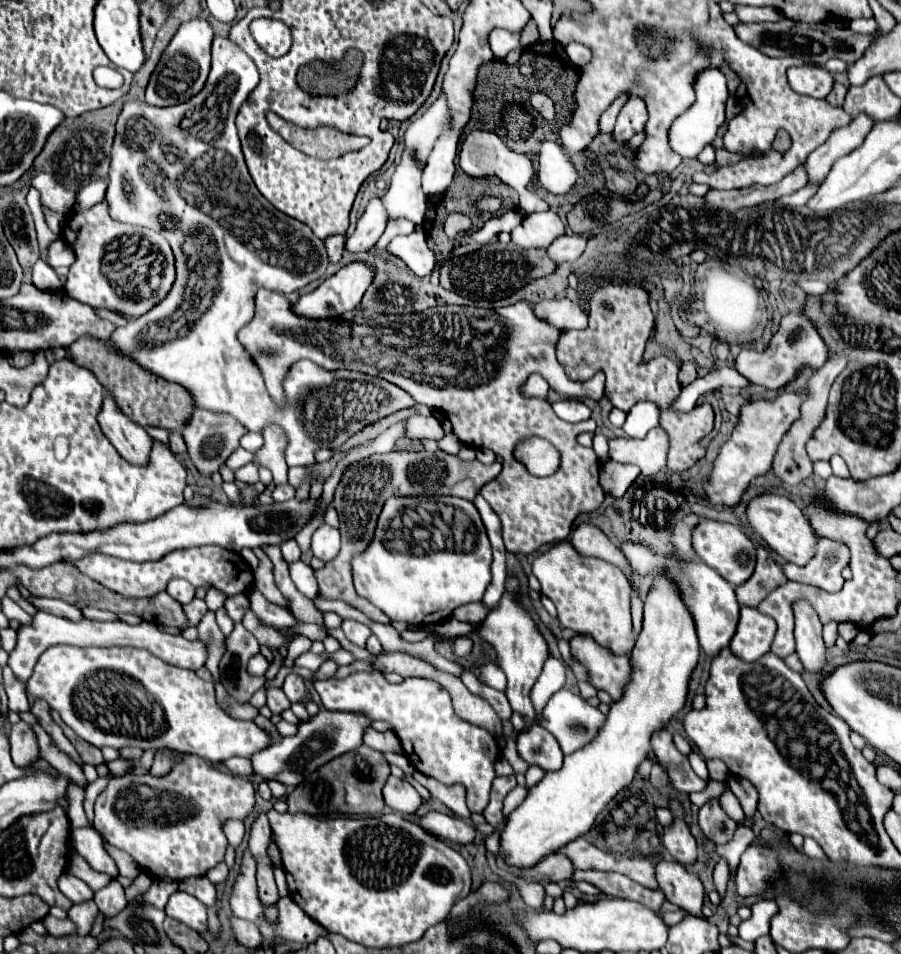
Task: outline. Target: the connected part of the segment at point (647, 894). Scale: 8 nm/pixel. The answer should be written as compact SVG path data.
M577 870L573 874L573 880L587 880L589 884L597 886L603 892L603 896L633 900L633 902L645 904L647 908L653 908L655 912L659 912L659 908L667 900L665 894L661 894L659 890L649 890L649 888L629 880L627 876L615 874L615 872L597 872L597 870L583 872L583 870Z

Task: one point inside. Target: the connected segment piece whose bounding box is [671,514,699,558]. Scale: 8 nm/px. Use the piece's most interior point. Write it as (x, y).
(681, 537)

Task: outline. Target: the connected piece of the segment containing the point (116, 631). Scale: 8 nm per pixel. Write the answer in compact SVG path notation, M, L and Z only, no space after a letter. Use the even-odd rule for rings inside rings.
M37 612L33 616L33 624L31 626L21 626L17 632L17 646L15 650L9 654L9 668L13 670L13 674L25 682L29 680L29 676L33 674L33 666L37 662L37 658L53 644L73 644L73 646L133 646L133 648L145 648L149 650L153 656L165 660L171 666L179 666L179 668L187 668L187 670L199 670L201 666L205 666L209 648L205 642L201 640L185 640L183 636L171 636L163 630L159 630L155 624L151 622L141 622L137 626L129 626L127 622L95 622L95 620L81 620L81 622L71 622L67 618L59 618L59 616L51 616L47 612Z

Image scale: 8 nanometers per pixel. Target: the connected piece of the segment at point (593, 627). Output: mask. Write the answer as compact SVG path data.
M569 540L561 544L551 544L543 554L539 554L533 562L533 574L541 582L541 590L549 596L557 608L559 622L581 634L591 634L595 640L617 654L631 656L635 636L631 630L631 610L629 610L629 594L631 586L623 572L593 556L581 556L575 552Z

